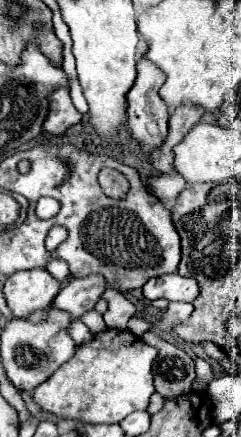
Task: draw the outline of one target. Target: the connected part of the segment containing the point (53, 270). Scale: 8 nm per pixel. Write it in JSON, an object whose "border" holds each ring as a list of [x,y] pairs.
{"border":[[[50,260],[48,268],[46,268],[58,282],[62,284],[68,284],[68,278],[70,278],[70,272],[68,272],[68,266],[62,264],[62,260]]]}

